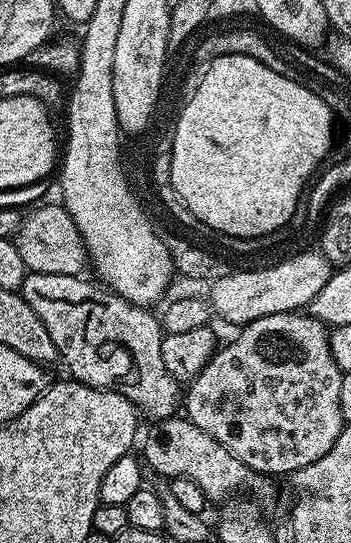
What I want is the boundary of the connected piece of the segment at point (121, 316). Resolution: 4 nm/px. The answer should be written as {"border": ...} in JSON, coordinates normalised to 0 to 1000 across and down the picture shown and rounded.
{"border":[[[83,503],[68,512],[63,543],[97,580],[120,587],[131,610],[142,610],[142,624],[154,624],[154,639],[168,663],[182,663],[194,678],[191,692],[208,702],[251,709],[256,715],[308,716],[356,729],[402,762],[436,777],[467,775],[476,768],[504,766],[519,746],[519,709],[473,683],[473,669],[462,669],[462,591],[433,578],[430,567],[370,558],[348,543],[271,516],[248,517],[239,506],[131,506],[128,503]]]}

